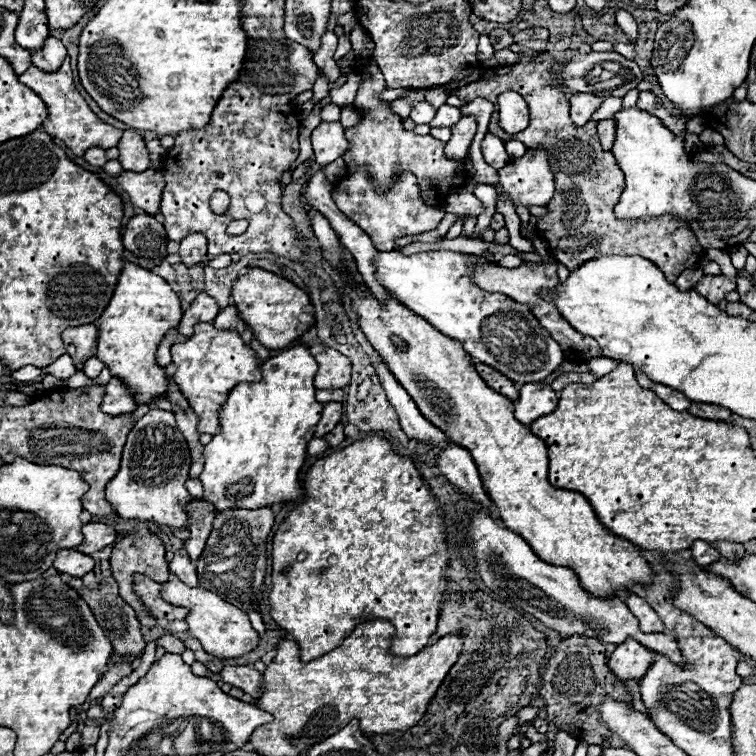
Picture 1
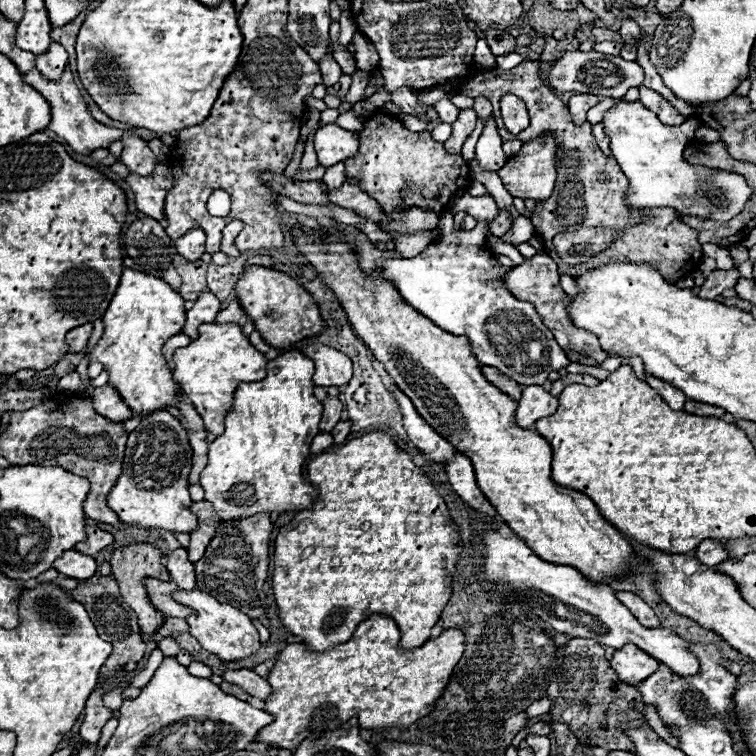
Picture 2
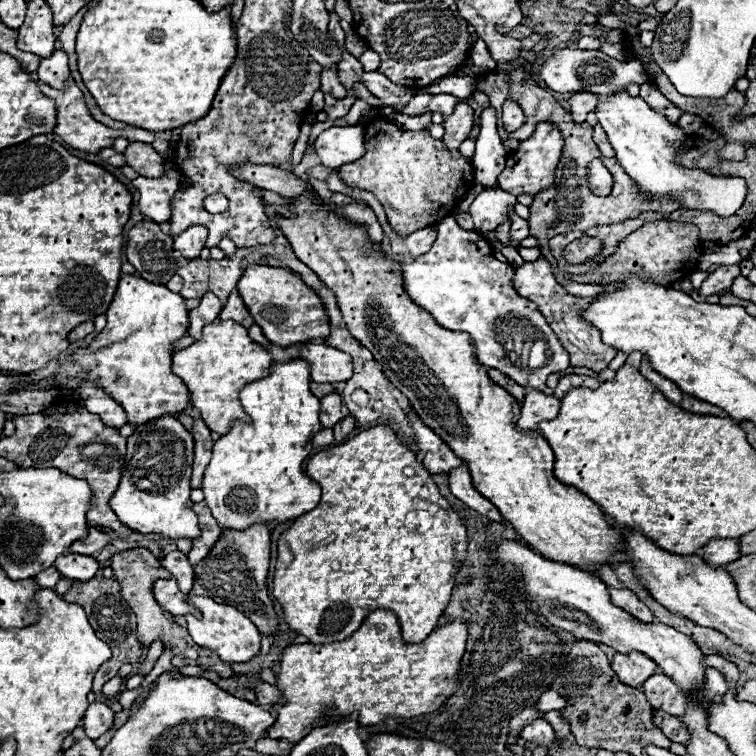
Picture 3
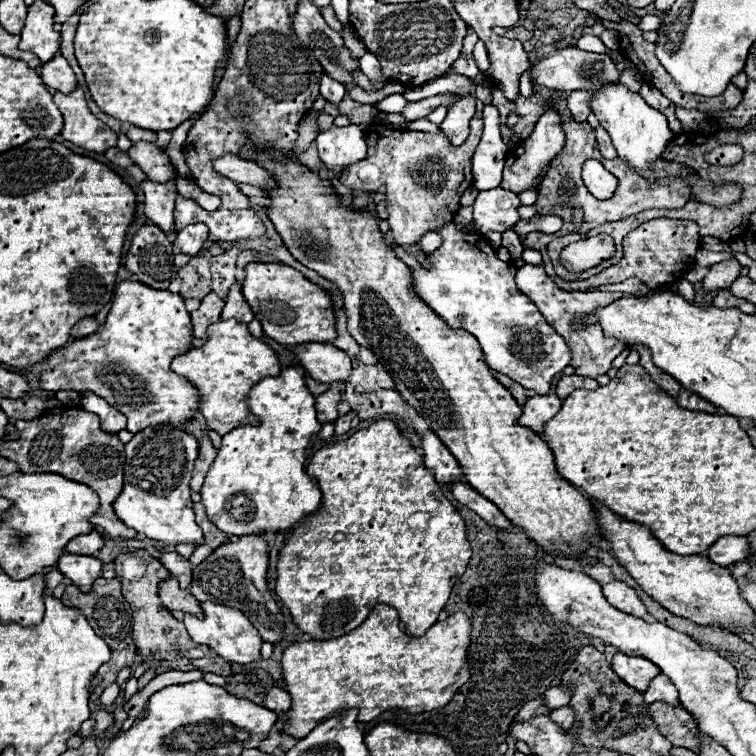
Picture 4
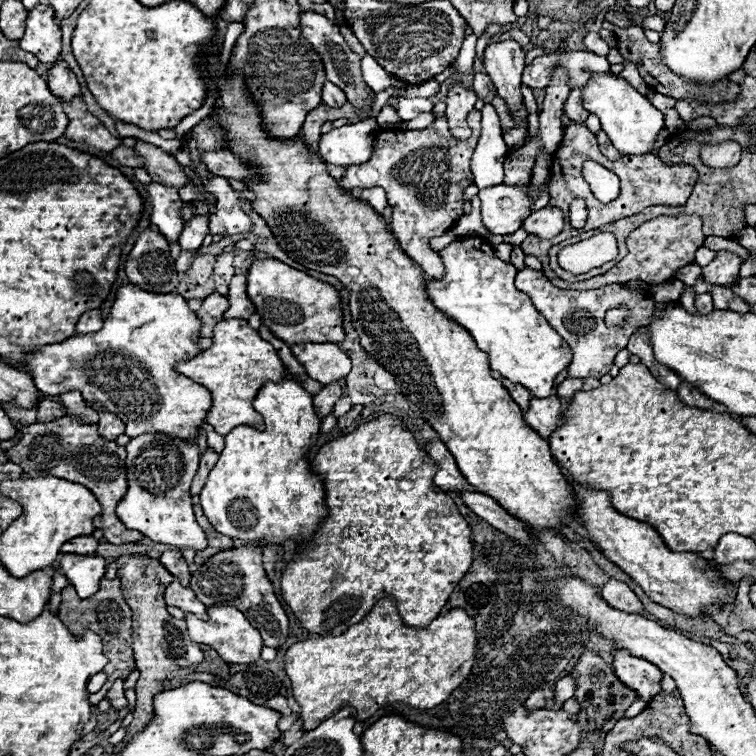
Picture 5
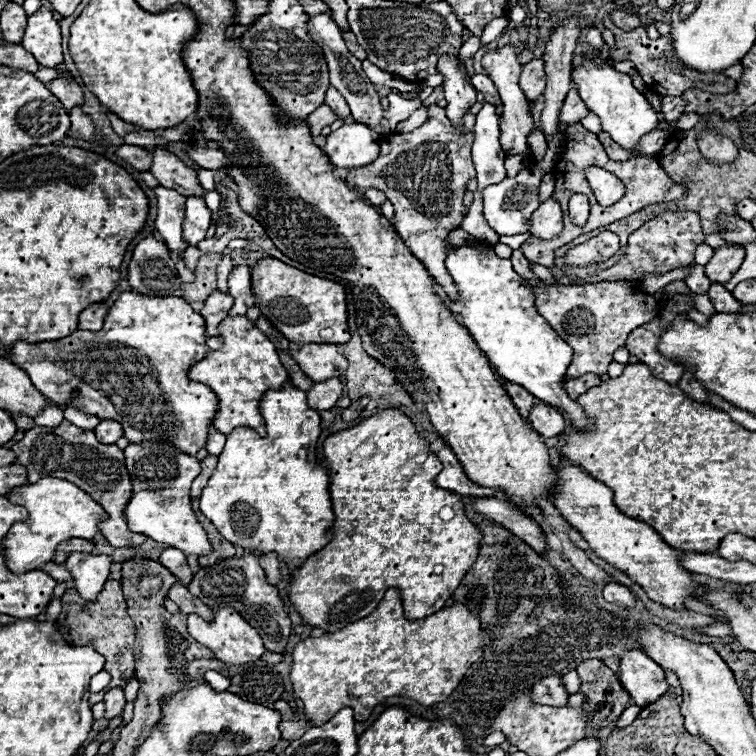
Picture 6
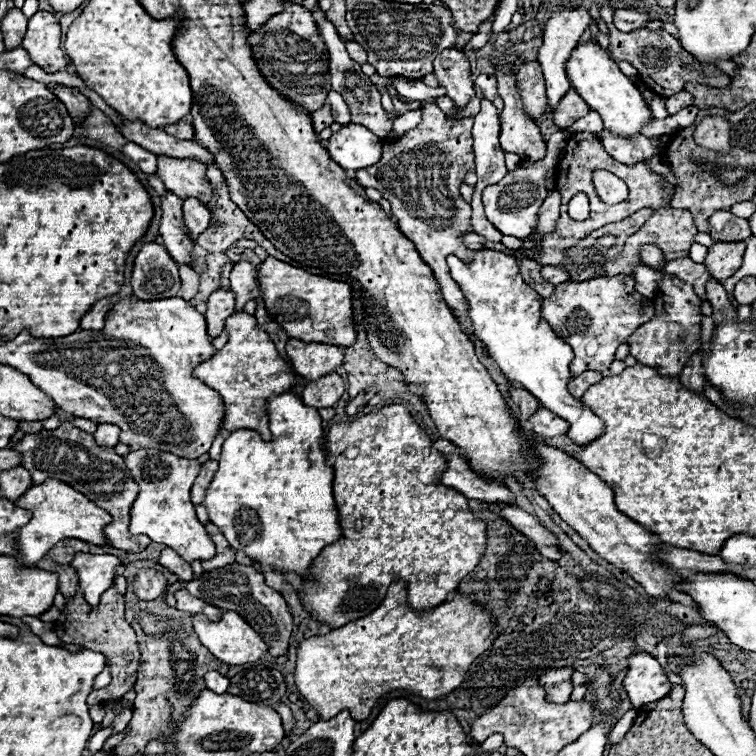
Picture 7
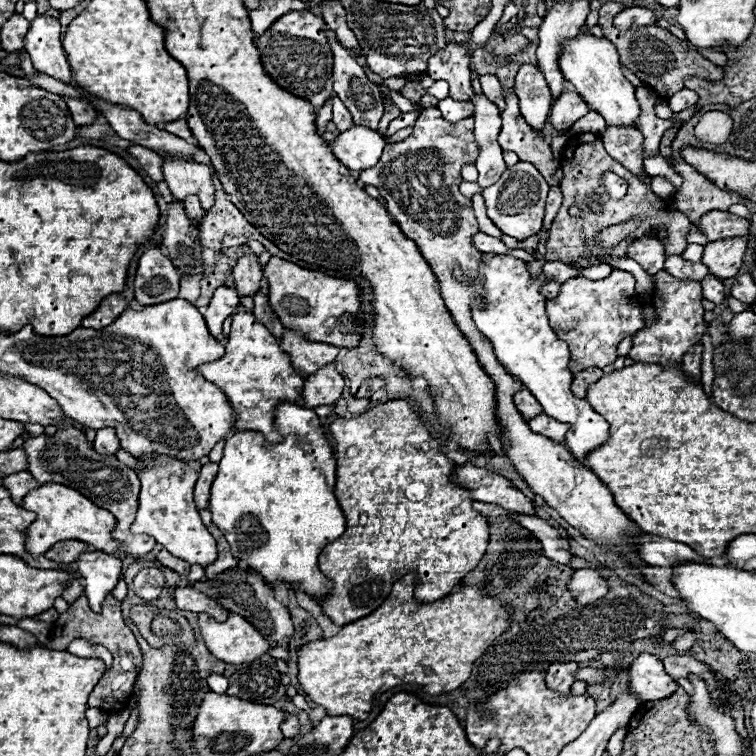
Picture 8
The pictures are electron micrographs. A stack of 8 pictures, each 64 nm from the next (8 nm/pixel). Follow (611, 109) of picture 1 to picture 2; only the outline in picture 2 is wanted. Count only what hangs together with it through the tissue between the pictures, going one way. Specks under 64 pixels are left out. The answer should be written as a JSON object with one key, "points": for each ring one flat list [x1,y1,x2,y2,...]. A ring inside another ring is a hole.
{"points":[[606,97,603,101,599,102,598,105,588,111,587,121,592,125,600,123,604,116,604,112,614,106,618,100,620,99]]}

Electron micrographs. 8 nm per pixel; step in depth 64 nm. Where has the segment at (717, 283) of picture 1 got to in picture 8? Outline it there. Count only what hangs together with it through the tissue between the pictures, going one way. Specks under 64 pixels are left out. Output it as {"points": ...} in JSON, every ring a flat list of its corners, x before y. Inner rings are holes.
{"points":[[746,238,716,240,704,246,702,262,708,266,710,274,720,278,734,278,742,266,744,252,746,252]]}

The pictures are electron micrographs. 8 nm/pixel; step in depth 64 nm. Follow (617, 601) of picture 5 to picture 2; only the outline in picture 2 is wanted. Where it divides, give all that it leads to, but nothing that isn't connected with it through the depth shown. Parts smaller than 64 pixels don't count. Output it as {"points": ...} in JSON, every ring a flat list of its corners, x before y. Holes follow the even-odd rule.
{"points":[[614,592,614,594,640,620,640,624,644,624,646,628,658,628,660,626,660,620,652,612,652,608,648,608,648,604,644,604,644,600,640,600,636,594,632,594,632,592]]}

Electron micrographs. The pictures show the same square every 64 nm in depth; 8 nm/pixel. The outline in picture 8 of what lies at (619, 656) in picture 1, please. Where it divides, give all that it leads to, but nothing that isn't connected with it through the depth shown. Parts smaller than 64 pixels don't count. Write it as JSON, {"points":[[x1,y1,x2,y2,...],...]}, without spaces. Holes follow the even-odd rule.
{"points":[[640,652,640,656,632,662,628,686,644,702,668,698,680,688,676,680,670,674,666,674,662,660,650,652]]}

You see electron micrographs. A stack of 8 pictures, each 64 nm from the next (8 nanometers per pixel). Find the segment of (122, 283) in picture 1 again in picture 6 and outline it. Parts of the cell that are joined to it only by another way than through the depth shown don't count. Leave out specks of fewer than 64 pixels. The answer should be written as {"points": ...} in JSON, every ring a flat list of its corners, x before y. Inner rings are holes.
{"points":[[122,292,114,306,108,310,104,328,100,332,76,330,62,340,48,340,28,344,16,340,16,344,4,352,4,358,10,358,20,370,28,372,32,384,48,396,56,406,74,406,84,414,98,416,102,420,116,420,124,428,124,438,132,444,150,440,170,440,174,448,196,456,198,450,208,444,208,430,218,412,218,398,206,386,188,378,190,364,196,364,208,354,206,346,206,324,204,318,190,308,190,304,180,296,152,298,140,296,138,292],[118,342,134,350,100,350,98,344],[78,392,78,398,72,402,72,396]]}

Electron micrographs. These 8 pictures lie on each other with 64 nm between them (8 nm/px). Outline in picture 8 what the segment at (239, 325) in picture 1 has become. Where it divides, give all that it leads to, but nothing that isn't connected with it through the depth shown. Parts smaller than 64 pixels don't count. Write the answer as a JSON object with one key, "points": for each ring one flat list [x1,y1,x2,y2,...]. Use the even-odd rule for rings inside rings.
{"points":[[240,256,236,266,232,268,232,276,238,296,254,296,256,288,260,288,262,282,262,266,258,264,258,256]]}

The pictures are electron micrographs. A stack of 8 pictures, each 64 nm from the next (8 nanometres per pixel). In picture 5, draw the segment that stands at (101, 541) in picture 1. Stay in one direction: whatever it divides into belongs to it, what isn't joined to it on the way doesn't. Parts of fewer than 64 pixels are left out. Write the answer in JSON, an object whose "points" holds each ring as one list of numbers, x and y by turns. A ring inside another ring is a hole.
{"points":[[80,536,80,538,74,538,74,540,68,540,62,548,60,548,60,554,94,554,96,552,96,546,98,542,94,540,94,536]]}

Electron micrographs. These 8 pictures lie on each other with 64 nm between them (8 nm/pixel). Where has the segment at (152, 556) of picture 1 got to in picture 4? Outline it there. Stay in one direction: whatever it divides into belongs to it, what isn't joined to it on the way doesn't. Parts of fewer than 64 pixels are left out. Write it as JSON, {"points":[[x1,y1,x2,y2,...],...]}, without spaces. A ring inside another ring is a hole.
{"points":[[136,550,136,552,128,552,122,554,114,560,114,570,116,570,116,578,122,582,122,594,126,598,126,602,132,606,132,616,134,616,134,624,132,624,132,636,134,636,134,644,138,648,140,660,146,662,150,660,148,670,138,678,138,688,142,690,156,674,158,664,166,662,172,670,204,670,204,672,212,672,218,676,230,676,230,664,226,660,222,660,216,652,212,652,212,648,208,646,200,646,198,644,198,658,194,656,196,652,196,644,190,640,184,624,180,620,176,620,168,608,164,608,164,604,160,602,158,596,158,584,162,580,172,578,170,572,160,564,160,560,152,558,146,550]]}

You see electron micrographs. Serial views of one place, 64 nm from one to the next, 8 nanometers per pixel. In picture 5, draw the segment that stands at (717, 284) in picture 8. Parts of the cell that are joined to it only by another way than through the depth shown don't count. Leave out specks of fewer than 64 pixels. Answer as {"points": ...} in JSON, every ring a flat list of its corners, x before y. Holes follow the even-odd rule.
{"points":[[714,286,712,288,712,298,714,298,714,308,716,310,734,310,734,312,748,312,750,306,742,302,730,288,726,286]]}

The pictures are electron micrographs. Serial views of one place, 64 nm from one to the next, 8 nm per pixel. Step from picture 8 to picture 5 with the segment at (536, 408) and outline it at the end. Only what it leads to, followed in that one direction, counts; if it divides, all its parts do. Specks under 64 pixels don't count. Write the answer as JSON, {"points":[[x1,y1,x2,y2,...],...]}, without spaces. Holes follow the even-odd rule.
{"points":[[500,376,500,382,506,386,506,390,510,392,510,396,514,398,514,402,520,404,522,412,528,412,528,404,532,400,532,394,526,388,520,388,520,384,512,384,510,380,504,380,502,376]]}

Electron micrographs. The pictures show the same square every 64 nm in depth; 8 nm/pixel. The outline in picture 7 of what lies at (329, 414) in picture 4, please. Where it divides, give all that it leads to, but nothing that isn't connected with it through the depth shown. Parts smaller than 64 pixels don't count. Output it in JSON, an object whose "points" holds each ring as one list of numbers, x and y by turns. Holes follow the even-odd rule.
{"points":[[330,372,318,380,308,380,302,390,302,400,312,408,332,408,344,392,344,380,340,374]]}

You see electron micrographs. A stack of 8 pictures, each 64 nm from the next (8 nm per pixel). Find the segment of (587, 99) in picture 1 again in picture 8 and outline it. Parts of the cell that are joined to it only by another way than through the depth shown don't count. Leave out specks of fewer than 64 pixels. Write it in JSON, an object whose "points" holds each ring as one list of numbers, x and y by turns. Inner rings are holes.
{"points":[[562,92,552,104,550,122,556,130,568,130,576,120,580,120,588,112,590,110,586,102,576,92]]}

